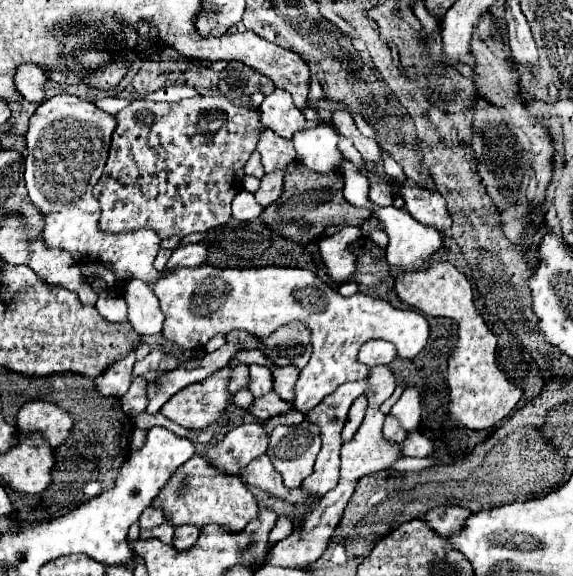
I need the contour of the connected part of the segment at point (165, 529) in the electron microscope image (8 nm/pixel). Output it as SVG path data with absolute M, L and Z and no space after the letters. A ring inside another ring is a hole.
M162 523L162 525L160 525L160 527L156 527L156 529L144 531L140 537L142 537L142 539L148 539L148 537L156 537L156 539L164 541L166 545L172 545L172 541L174 541L174 527L172 527L170 523Z

